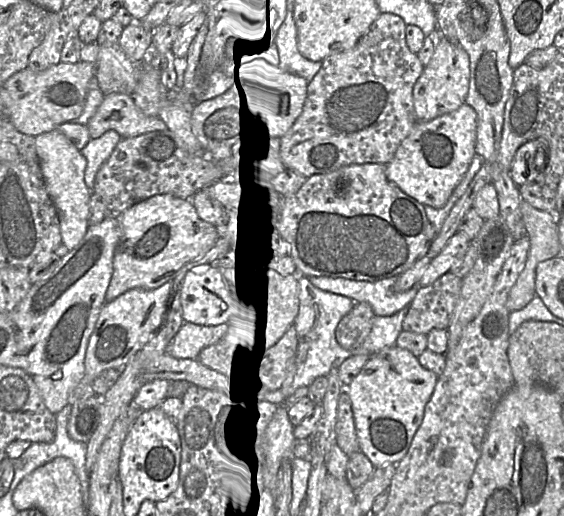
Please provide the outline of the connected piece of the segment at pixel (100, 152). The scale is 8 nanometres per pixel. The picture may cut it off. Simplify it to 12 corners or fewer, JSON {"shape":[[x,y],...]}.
{"shape":[[109,130],[80,151],[87,160],[84,180],[93,190],[99,170],[122,137]]}

